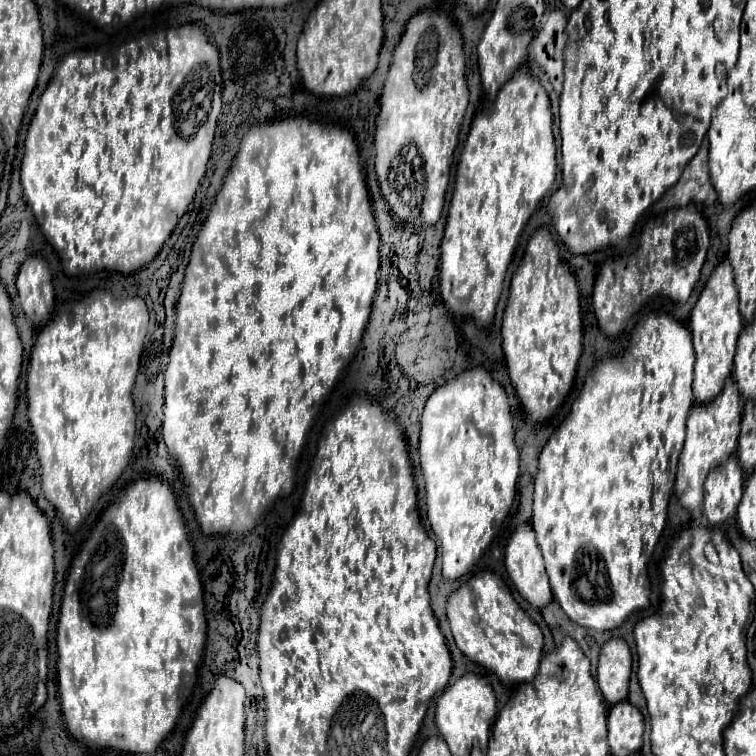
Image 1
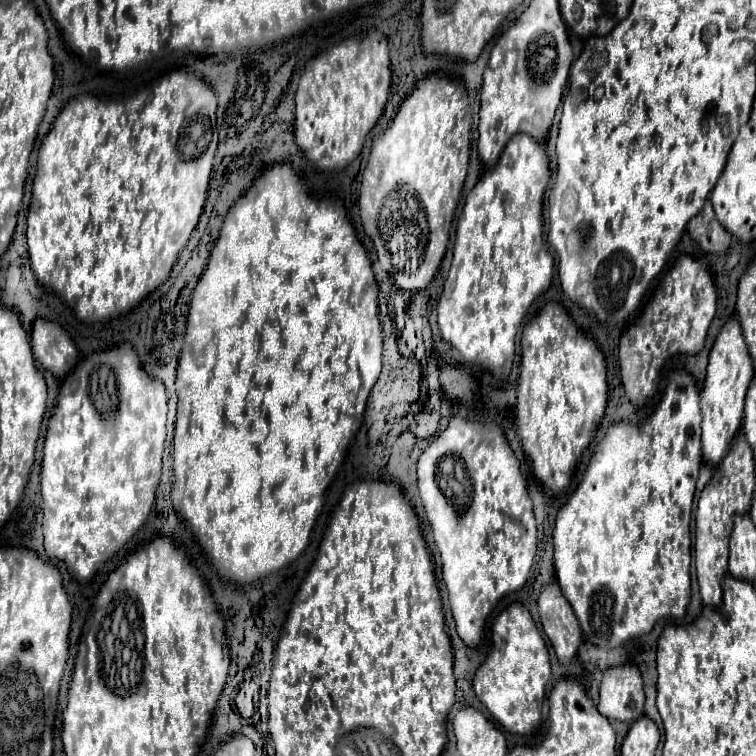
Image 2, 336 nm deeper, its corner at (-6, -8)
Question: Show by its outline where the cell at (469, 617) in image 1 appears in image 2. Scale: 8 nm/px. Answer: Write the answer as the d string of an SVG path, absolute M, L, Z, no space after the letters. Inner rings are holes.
M521 603L509 605L491 625L491 647L473 681L479 701L509 733L527 735L541 723L541 709L545 703L545 687L549 677L549 653L531 619L531 613Z

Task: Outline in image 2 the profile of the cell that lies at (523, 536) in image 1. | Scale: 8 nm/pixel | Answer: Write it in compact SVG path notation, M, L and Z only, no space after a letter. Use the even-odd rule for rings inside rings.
M555 581L547 583L539 591L537 609L543 631L549 637L557 659L561 663L569 663L575 657L583 635L579 621L571 611L571 605L567 603L567 599L563 599L563 593L559 591L559 585Z

